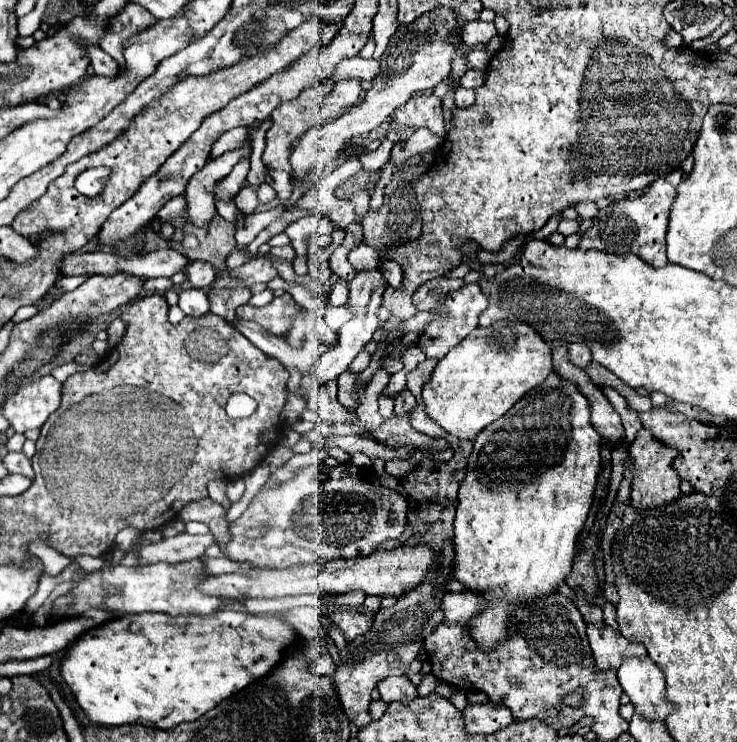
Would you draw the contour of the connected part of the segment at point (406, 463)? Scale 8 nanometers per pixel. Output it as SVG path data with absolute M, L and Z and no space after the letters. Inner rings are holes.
M387 460L385 462L387 474L391 474L395 478L403 478L407 472L411 472L415 468L417 468L417 462L413 462L413 460Z

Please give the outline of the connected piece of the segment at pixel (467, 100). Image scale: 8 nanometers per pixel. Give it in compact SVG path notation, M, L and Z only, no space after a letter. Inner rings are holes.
M461 86L455 90L455 106L471 106L473 100L475 100L473 90L467 90Z

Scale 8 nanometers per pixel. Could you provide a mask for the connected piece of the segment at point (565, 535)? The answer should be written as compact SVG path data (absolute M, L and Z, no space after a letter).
M549 374L545 378L545 382L533 390L533 400L531 400L531 392L527 392L507 414L503 414L503 418L491 422L489 426L485 426L477 438L473 440L473 452L467 460L467 474L463 478L463 484L459 488L457 494L457 514L455 514L455 536L453 536L453 546L455 546L455 572L453 578L459 580L467 590L471 592L479 592L487 598L487 608L481 614L471 616L465 622L465 628L469 630L469 636L473 638L473 642L477 642L479 648L485 650L493 650L499 642L507 640L507 626L509 626L509 616L513 606L519 606L521 602L533 600L533 598L541 598L547 594L555 594L557 586L563 584L567 580L567 576L571 574L571 566L573 566L573 558L575 558L575 546L577 546L577 538L583 532L583 524L587 520L587 514L591 510L593 504L593 494L595 494L595 486L597 486L597 476L601 472L601 438L595 432L595 428L589 422L589 402L587 398L579 392L579 388L563 378L559 378L557 374Z

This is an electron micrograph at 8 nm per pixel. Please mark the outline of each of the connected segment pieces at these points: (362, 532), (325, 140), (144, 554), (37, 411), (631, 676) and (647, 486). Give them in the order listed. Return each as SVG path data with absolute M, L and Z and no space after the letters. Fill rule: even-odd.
M349 462L337 464L329 470L329 480L321 482L313 476L313 466L305 466L291 480L271 490L263 486L247 510L231 524L231 542L223 544L221 550L235 562L271 568L329 562L371 554L379 542L399 538L405 522L405 496L377 484L371 468L359 468ZM251 526L269 526L269 530L261 540L251 540L245 538L245 530Z
M447 8L433 10L431 14L425 14L423 18L413 22L411 26L399 26L395 38L391 38L391 42L381 58L381 72L379 72L379 76L375 76L371 80L373 88L367 92L365 100L361 104L351 106L337 120L331 120L323 126L311 128L307 134L303 134L297 140L295 150L289 158L289 162L293 166L293 174L297 178L305 178L311 168L327 166L329 162L333 162L337 158L339 146L345 140L359 136L359 134L369 134L379 124L383 124L393 114L395 108L403 106L403 102L407 98L411 98L415 92L433 90L441 80L445 80L451 72L453 58L467 56L471 52L471 46L447 44L447 34L455 34L455 30L459 30L459 26L455 26L455 14L451 14L451 10L447 10Z
M177 534L171 538L161 538L159 542L141 546L139 550L139 564L157 564L157 562L185 562L193 558L201 558L215 540L211 534L205 536L191 536L191 534Z
M49 374L35 378L27 386L19 386L13 394L7 396L1 410L15 432L27 432L41 428L45 420L59 408L59 404L61 382Z
M627 658L619 672L623 692L629 696L635 712L643 714L645 720L665 722L673 706L665 698L663 670L651 658Z
M639 430L635 440L631 442L629 448L631 454L631 464L635 466L635 478L631 482L631 506L635 510L647 510L647 508L657 508L675 502L681 496L679 490L679 476L675 474L675 468L671 462L675 460L675 450L663 446L649 430Z

